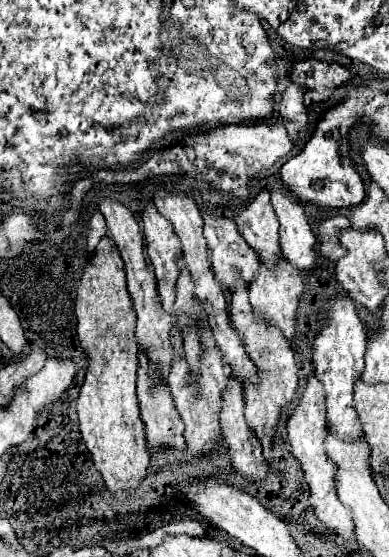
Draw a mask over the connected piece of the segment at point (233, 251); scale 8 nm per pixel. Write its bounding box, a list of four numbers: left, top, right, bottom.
[199,202,259,290]

